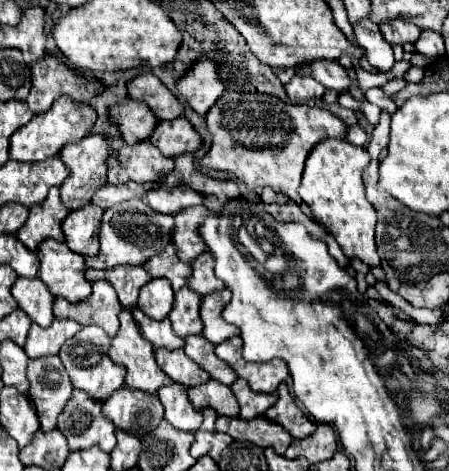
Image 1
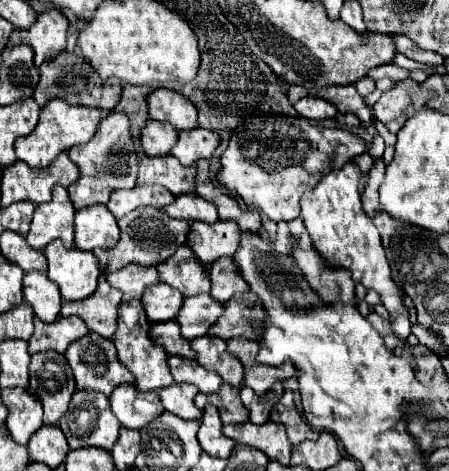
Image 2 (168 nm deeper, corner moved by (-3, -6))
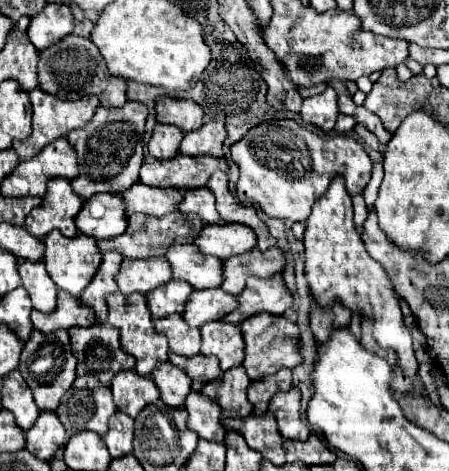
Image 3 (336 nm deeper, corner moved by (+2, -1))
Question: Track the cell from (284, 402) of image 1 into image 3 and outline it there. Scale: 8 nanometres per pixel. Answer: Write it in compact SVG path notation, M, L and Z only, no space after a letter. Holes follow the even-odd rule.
M292 388L288 392L274 394L268 410L278 420L278 430L286 440L306 440L310 436L308 426L300 412L300 390Z

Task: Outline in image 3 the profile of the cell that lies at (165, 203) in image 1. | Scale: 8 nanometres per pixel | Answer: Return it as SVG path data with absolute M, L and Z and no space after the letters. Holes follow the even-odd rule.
M200 186L194 190L186 190L184 192L184 200L178 206L180 212L184 214L198 214L206 224L220 224L224 222L216 210L216 200L214 194L208 190L208 186Z

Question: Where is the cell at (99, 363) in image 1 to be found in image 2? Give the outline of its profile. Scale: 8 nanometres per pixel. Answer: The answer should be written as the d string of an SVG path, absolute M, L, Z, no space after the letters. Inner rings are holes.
M87 333L83 339L77 339L75 343L71 343L69 349L65 351L65 359L67 359L69 367L73 369L79 391L101 391L105 395L111 395L111 391L115 387L119 387L121 383L135 381L135 379L131 379L131 371L127 371L127 367L123 367L119 363L113 341L103 339L101 335L95 335L95 333Z

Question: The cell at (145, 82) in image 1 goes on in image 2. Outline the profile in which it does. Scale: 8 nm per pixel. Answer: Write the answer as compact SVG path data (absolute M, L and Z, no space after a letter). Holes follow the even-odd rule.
M155 89L147 95L149 117L157 121L169 121L177 131L197 127L197 109L195 105L171 91L171 89Z

